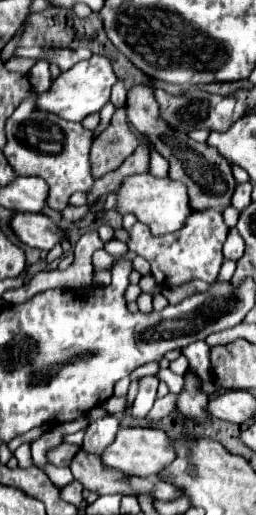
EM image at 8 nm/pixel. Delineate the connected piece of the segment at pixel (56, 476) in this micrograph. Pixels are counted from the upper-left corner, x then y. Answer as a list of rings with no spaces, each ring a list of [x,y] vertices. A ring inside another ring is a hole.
[[[48,466],[48,468],[46,468],[46,474],[50,476],[50,480],[52,480],[58,488],[62,488],[64,484],[68,484],[68,482],[72,482],[72,480],[74,480],[74,478],[72,478],[72,472],[70,472],[68,468]]]

